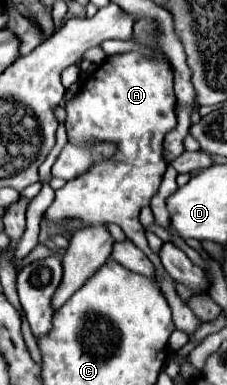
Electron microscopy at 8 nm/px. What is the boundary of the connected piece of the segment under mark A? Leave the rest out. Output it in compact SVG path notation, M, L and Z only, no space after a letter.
M120 53L108 57L98 69L84 81L80 93L66 105L66 129L72 143L90 143L98 139L114 141L120 151L106 163L96 163L90 173L68 181L56 191L54 203L46 209L46 217L52 221L64 217L82 219L84 225L96 223L118 223L126 237L134 241L158 267L162 293L172 289L172 299L166 297L172 309L172 321L176 329L188 335L196 331L200 321L186 307L174 289L174 281L166 275L160 257L148 249L144 229L138 221L142 207L150 203L150 197L158 191L160 179L168 167L164 159L164 137L176 127L174 113L174 89L172 89L172 67L160 53L156 59L146 59L140 53Z

